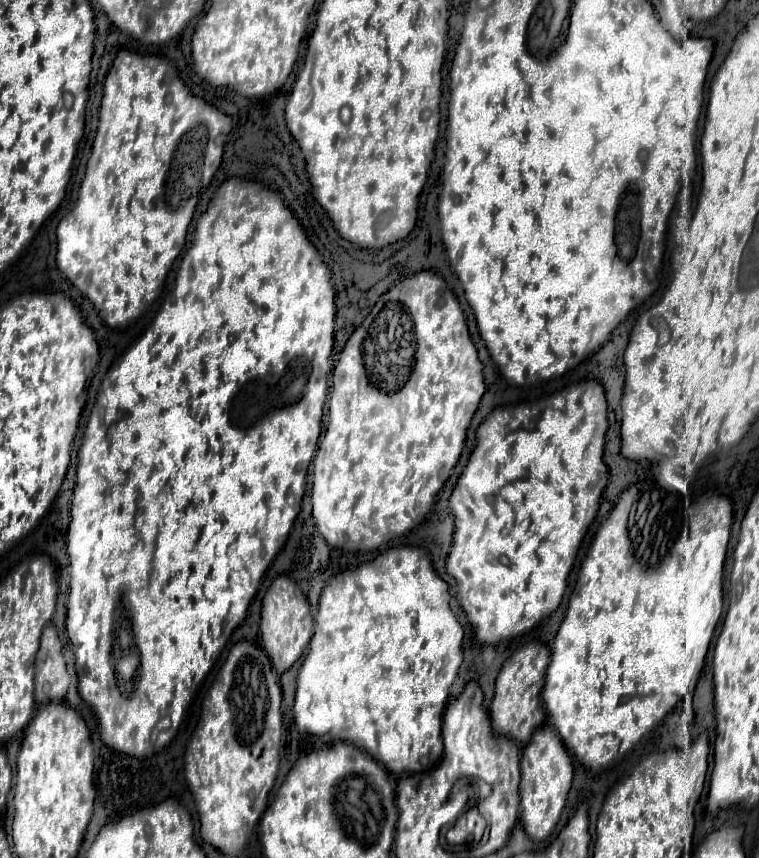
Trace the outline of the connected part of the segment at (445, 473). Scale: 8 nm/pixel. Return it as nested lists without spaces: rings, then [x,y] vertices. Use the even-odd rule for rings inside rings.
[[[419,271],[411,277],[405,277],[399,283],[395,283],[385,295],[379,297],[379,301],[375,303],[371,313],[365,317],[361,327],[351,335],[351,339],[347,341],[347,345],[333,369],[329,419],[327,419],[327,427],[325,427],[323,439],[319,443],[319,449],[312,461],[313,484],[311,489],[312,517],[317,523],[319,533],[331,547],[339,547],[339,549],[347,549],[347,551],[369,551],[369,549],[377,549],[379,545],[387,543],[393,537],[399,537],[399,535],[411,531],[431,511],[435,495],[439,493],[443,483],[449,479],[451,469],[455,467],[455,463],[463,451],[463,441],[465,441],[469,421],[473,419],[473,413],[479,407],[479,401],[485,393],[485,379],[483,379],[483,367],[479,363],[477,349],[469,339],[463,311],[459,309],[457,301],[451,299],[449,295],[445,295],[445,301],[441,301],[441,287],[445,287],[443,277],[437,273],[431,273],[431,271]],[[371,385],[377,385],[383,393],[395,393],[401,387],[403,387],[403,391],[399,391],[399,395],[379,395],[379,391],[375,391],[375,387],[371,387]]]

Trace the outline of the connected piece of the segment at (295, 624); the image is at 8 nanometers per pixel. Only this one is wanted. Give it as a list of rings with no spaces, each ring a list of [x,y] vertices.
[[[277,575],[269,585],[261,605],[261,643],[279,673],[289,669],[305,651],[313,637],[313,615],[307,597],[287,575]]]

